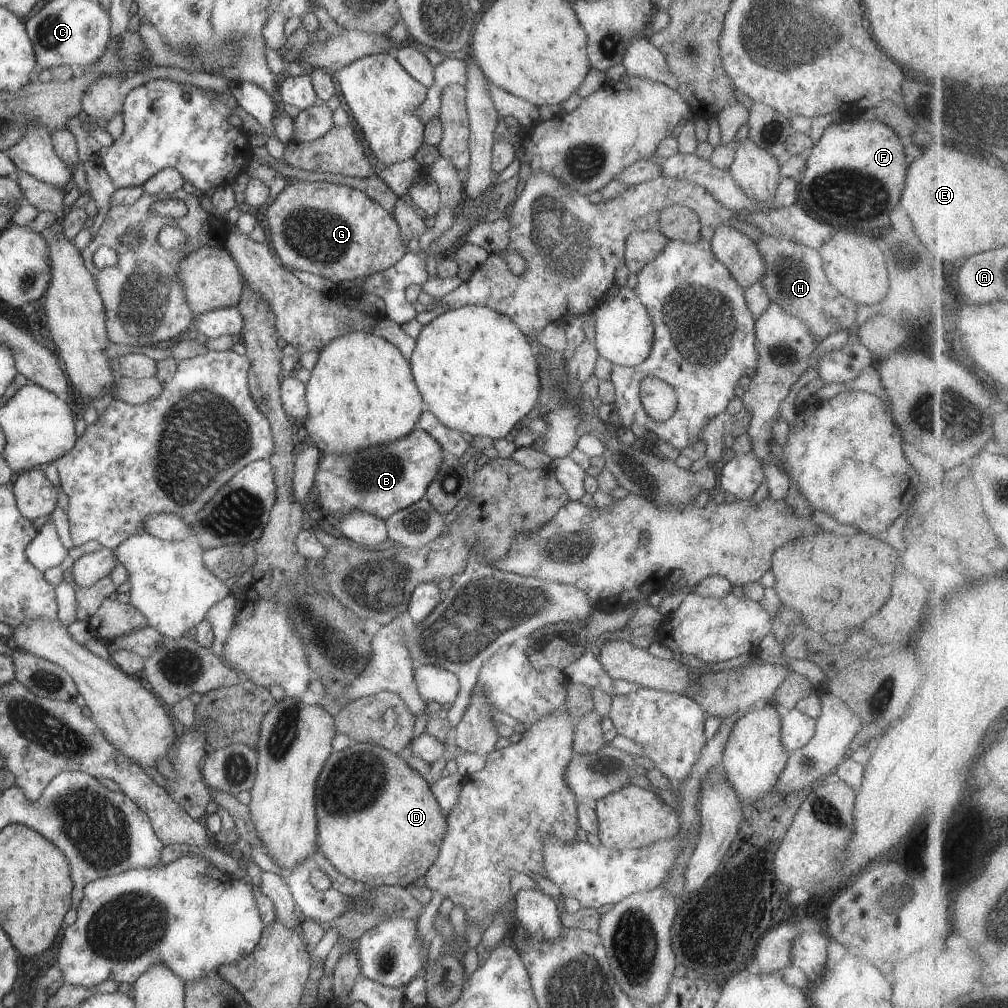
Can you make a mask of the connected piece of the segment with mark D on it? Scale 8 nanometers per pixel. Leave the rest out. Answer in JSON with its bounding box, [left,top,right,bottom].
[315,743,447,888]

